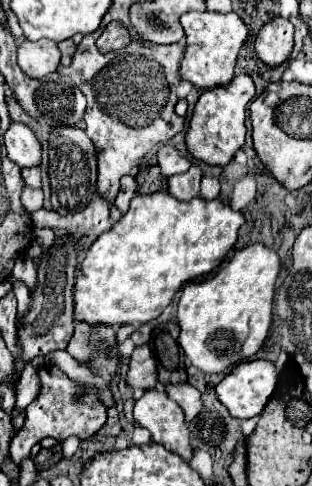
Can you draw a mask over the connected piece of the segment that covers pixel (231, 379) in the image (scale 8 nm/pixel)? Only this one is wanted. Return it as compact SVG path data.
M244 361L238 367L234 367L216 385L216 397L220 403L224 403L224 407L228 409L228 413L232 417L252 419L252 417L262 413L270 395L276 391L276 383L278 383L278 371L274 367L274 363L270 363L270 361Z

